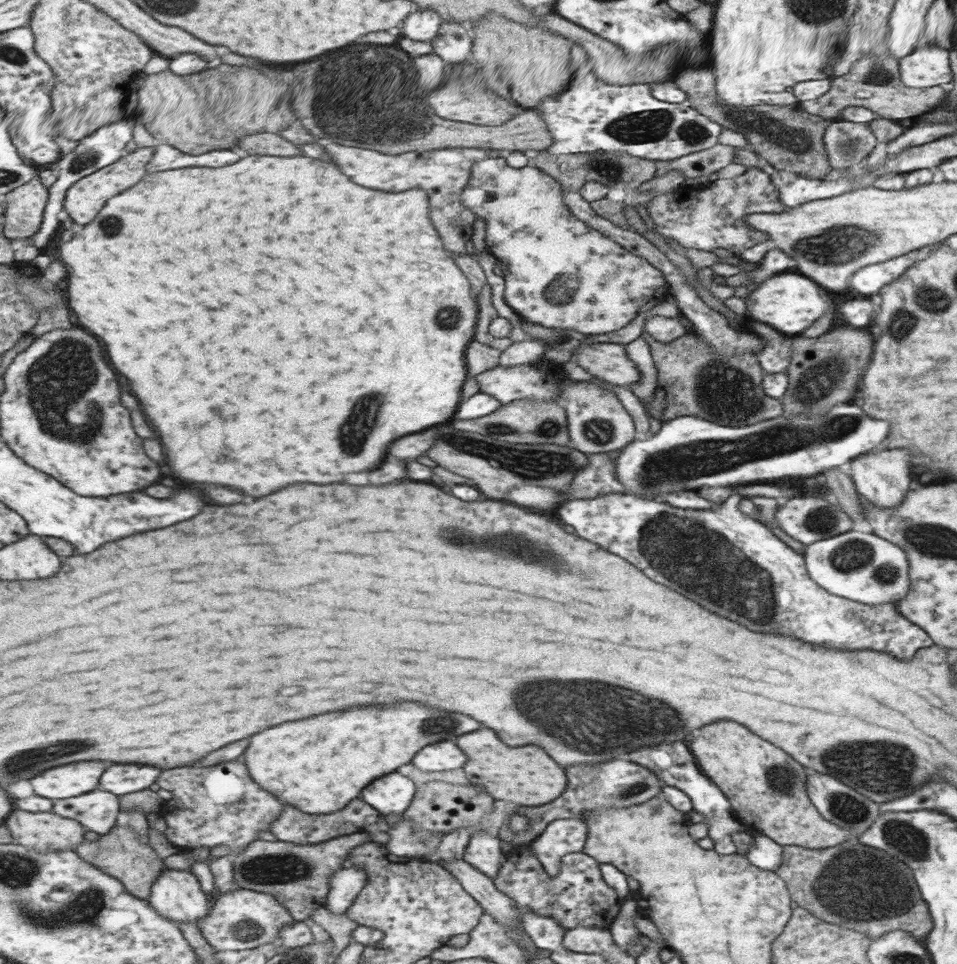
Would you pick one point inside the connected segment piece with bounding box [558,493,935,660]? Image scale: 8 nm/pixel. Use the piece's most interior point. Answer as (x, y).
(704, 554)

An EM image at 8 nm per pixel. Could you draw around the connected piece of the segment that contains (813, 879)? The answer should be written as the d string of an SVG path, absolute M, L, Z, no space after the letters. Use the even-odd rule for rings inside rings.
M848 839L846 844L823 849L783 846L781 853L782 864L776 874L786 880L794 902L809 909L815 917L862 932L872 940L901 928L916 940L924 940L933 930L933 916L914 882L912 870L888 852ZM868 848L870 852L878 852L878 860L870 860Z

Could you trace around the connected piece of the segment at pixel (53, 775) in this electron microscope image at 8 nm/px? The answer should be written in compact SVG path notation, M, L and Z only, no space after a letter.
M76 762L60 768L52 768L32 782L36 792L45 798L72 798L96 790L106 772L106 762Z

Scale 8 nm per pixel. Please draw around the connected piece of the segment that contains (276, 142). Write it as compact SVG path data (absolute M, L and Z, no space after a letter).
M260 133L243 136L238 140L243 150L252 154L270 154L270 156L300 156L304 155L302 146L288 140L280 133Z

